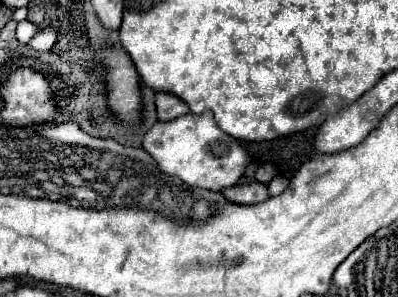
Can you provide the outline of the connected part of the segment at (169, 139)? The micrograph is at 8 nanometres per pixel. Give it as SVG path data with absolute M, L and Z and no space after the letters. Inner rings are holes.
M187 113L167 123L157 121L143 135L141 147L157 161L163 173L179 177L187 185L195 185L209 191L223 191L227 187L233 187L241 179L243 169L249 163L249 155L245 153L245 149L237 143L237 139L229 137L217 127L211 113Z

